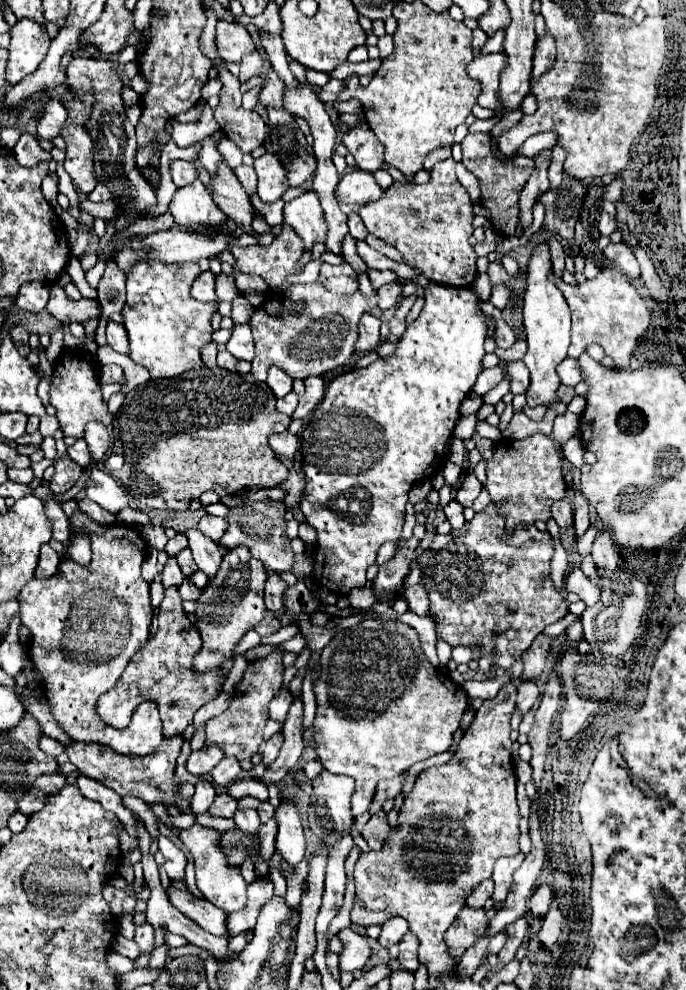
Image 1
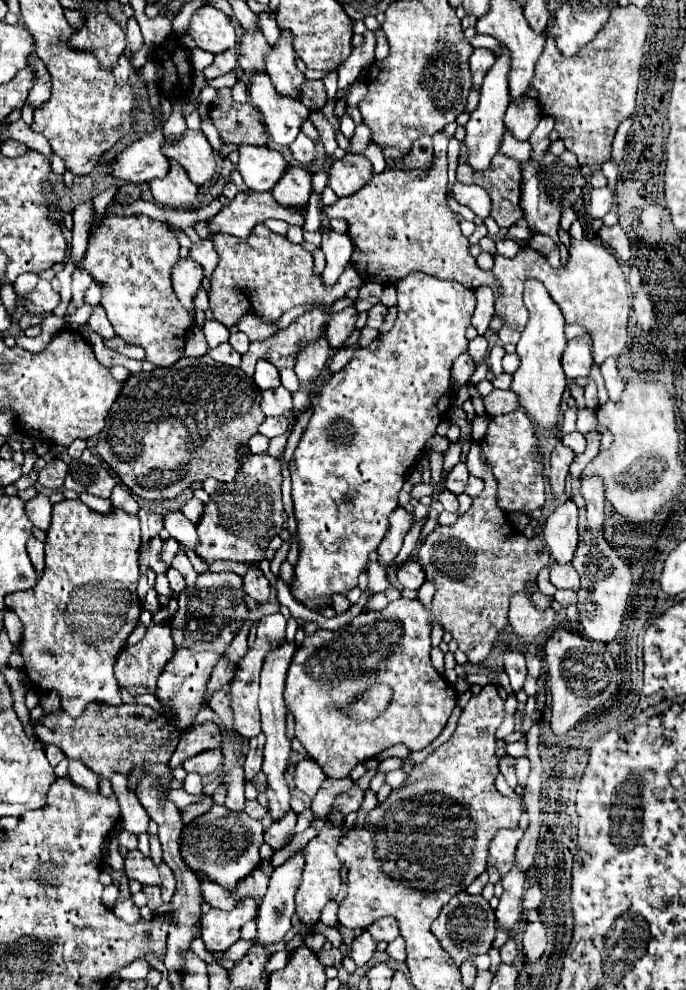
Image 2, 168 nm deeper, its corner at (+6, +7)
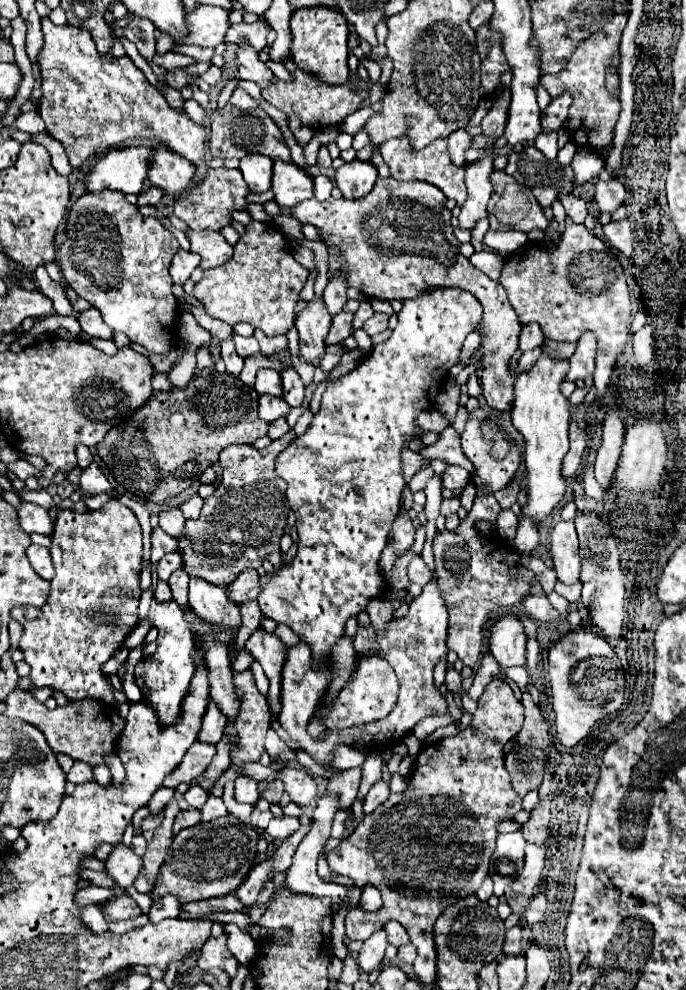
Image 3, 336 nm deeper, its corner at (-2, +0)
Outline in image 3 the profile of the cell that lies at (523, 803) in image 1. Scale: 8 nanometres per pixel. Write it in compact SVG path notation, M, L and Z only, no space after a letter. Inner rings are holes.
M528 692L522 694L522 704L526 708L526 720L522 730L518 732L516 740L512 742L512 750L504 756L504 766L512 778L512 786L520 796L526 796L530 790L538 790L544 778L544 766L548 762L548 754L550 754L550 744L552 744L552 736L550 736L550 728L548 722L542 716L542 710L538 708L538 704L532 700L532 696Z

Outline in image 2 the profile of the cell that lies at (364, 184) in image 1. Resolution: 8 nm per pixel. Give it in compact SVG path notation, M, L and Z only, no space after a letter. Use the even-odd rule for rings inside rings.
M346 153L342 159L334 161L328 171L328 187L338 197L348 197L368 185L372 179L372 165L364 155Z

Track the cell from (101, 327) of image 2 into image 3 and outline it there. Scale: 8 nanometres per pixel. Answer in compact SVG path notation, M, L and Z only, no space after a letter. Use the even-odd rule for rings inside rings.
M88 308L84 312L78 314L78 324L82 328L82 332L86 332L92 338L112 338L112 330L104 324L100 310L96 308Z

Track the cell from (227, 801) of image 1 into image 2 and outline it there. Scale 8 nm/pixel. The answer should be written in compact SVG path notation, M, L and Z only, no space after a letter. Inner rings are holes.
M204 797L202 801L198 801L198 803L192 803L192 805L188 805L186 809L182 809L182 819L184 819L184 823L188 823L188 821L194 821L196 817L200 817L200 815L204 815L208 809L212 809L214 807L214 801L210 799L210 797Z

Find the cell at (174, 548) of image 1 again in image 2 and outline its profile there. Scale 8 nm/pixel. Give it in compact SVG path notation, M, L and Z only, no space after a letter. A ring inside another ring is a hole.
M166 539L164 541L164 547L162 547L162 561L170 567L170 563L172 563L172 557L176 555L176 551L180 549L180 543L176 541L176 539Z

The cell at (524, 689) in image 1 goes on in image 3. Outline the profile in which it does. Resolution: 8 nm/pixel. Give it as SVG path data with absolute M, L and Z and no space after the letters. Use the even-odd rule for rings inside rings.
M504 614L488 630L488 648L500 666L526 664L526 634L518 616Z

